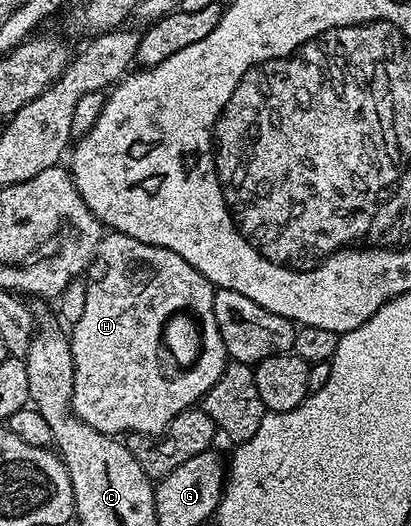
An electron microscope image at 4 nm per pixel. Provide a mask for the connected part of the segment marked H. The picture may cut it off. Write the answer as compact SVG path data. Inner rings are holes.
M106 232L102 236L97 255L87 270L89 282L85 285L85 302L81 305L81 314L71 328L71 355L75 363L75 387L73 388L73 413L83 423L95 427L95 431L110 435L156 435L163 433L171 422L184 411L194 408L204 397L205 392L215 384L219 375L223 375L227 364L227 354L223 347L223 335L219 335L219 323L215 323L215 286L203 276L187 259L175 255L175 251L167 251L163 247L155 247L147 243L139 243L139 239L131 239L125 233Z

